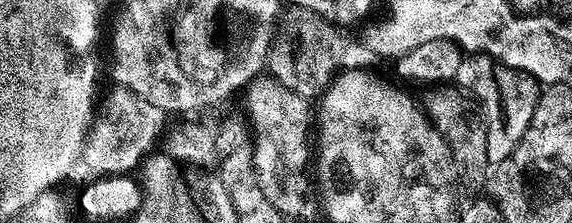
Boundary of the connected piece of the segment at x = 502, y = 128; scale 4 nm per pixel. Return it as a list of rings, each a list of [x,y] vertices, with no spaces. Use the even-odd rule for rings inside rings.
[[[468,54],[461,61],[454,82],[474,100],[481,112],[488,164],[497,165],[505,161],[505,157],[509,157],[513,149],[517,149],[521,137],[525,137],[525,129],[529,129],[533,109],[541,94],[540,84],[523,71],[504,67],[487,55],[473,54]]]

